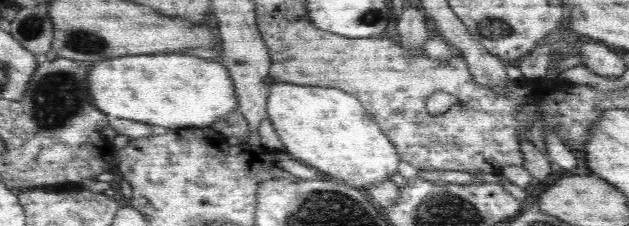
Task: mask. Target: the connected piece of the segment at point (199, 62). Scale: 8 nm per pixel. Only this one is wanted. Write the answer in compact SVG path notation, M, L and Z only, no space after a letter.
M179 53L128 54L118 58L99 59L91 63L87 92L94 107L107 115L164 128L212 127L222 116L239 110L234 94L234 80L220 60L209 60Z

